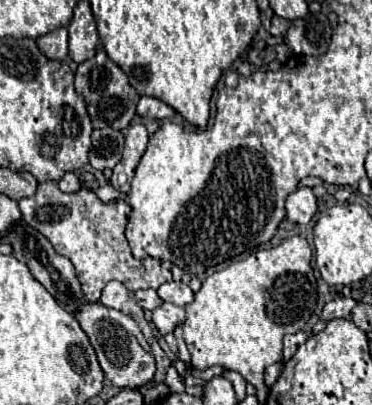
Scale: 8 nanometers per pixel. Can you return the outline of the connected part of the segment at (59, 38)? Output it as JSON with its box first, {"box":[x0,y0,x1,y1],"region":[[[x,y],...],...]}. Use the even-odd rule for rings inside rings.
{"box":[37,28,67,60],"region":[[[57,28],[45,36],[39,36],[37,46],[51,60],[65,60],[67,58],[67,30]]]}

